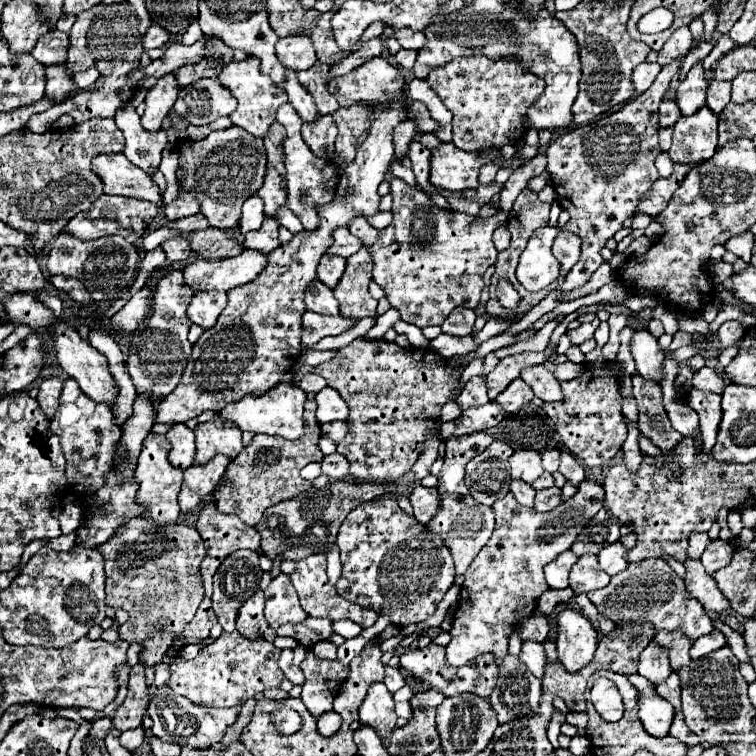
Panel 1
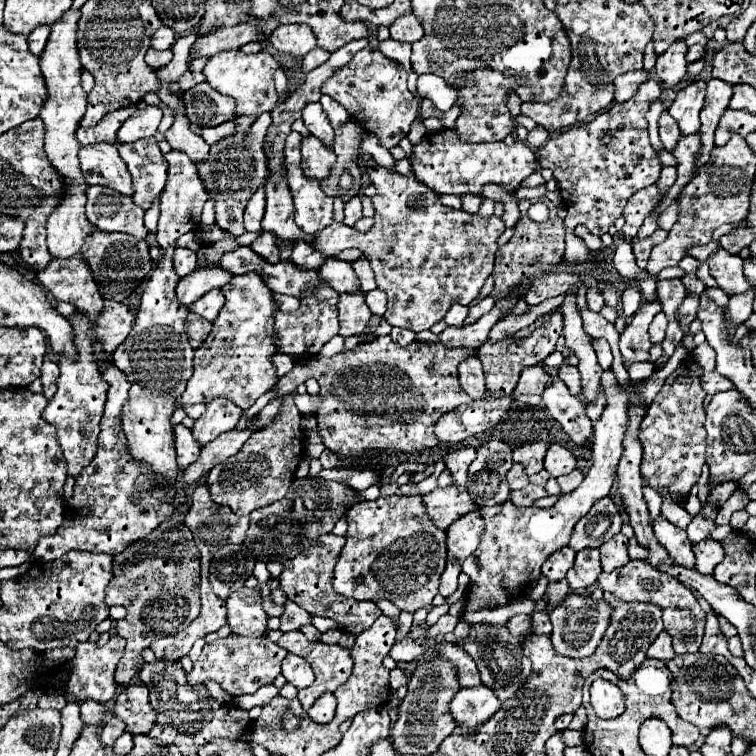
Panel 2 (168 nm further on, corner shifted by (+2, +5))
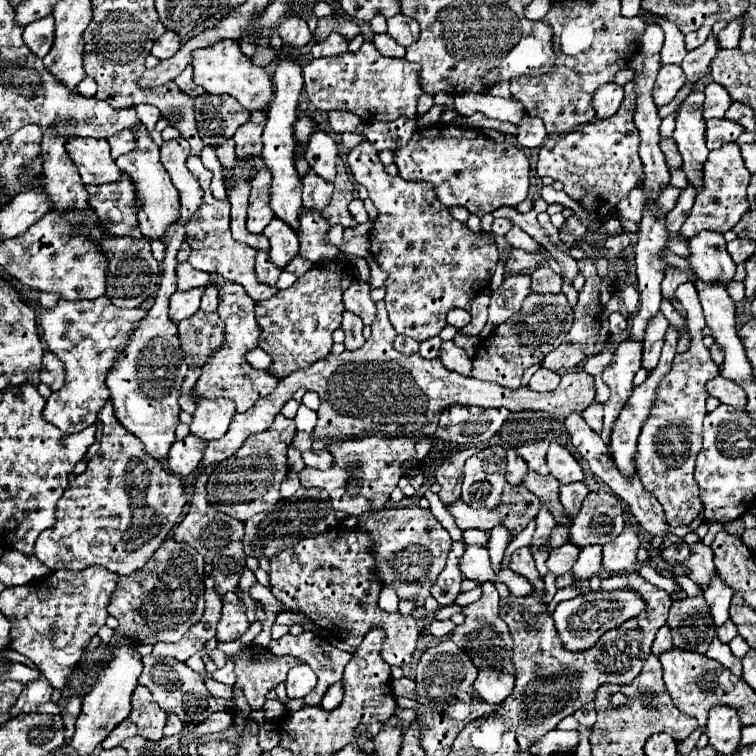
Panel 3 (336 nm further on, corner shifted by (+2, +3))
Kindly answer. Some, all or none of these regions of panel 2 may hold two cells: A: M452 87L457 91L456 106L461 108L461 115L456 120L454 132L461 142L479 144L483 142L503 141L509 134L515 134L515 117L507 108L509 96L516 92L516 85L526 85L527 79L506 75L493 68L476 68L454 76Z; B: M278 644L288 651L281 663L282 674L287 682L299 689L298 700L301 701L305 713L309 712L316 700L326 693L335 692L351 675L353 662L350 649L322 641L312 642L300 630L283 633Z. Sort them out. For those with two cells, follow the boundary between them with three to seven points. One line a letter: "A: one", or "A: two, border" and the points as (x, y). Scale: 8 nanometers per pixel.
A: one
B: two, border (288, 653), (300, 655), (313, 672), (313, 681), (299, 690)

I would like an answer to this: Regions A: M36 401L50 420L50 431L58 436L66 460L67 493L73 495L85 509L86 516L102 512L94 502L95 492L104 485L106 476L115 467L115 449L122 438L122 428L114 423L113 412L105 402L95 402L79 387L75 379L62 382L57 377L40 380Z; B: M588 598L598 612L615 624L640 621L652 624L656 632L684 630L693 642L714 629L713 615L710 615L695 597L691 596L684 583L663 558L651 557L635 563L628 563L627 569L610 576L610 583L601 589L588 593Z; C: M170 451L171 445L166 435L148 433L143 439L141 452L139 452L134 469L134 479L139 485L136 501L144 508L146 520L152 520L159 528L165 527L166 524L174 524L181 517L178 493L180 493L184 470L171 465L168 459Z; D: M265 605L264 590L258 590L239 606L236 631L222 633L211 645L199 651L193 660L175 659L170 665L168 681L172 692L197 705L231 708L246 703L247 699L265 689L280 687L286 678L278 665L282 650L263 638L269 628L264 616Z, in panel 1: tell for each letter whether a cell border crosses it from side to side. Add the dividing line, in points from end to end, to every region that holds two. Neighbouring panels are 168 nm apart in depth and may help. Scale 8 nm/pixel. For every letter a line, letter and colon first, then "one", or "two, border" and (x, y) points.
A: two, border (63, 382), (58, 406), (50, 420)
B: one
C: one
D: two, border (236, 631), (249, 639), (262, 638)

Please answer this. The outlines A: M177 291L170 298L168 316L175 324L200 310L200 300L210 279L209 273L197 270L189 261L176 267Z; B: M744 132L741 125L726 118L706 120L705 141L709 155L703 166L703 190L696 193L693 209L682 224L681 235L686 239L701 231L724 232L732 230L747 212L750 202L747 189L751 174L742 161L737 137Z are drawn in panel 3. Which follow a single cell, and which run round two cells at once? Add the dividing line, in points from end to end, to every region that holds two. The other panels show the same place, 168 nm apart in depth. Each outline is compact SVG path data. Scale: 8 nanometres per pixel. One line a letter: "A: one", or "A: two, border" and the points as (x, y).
A: two, border (204, 287), (183, 291), (177, 290)
B: two, border (735, 142), (723, 143), (718, 148), (709, 151)

